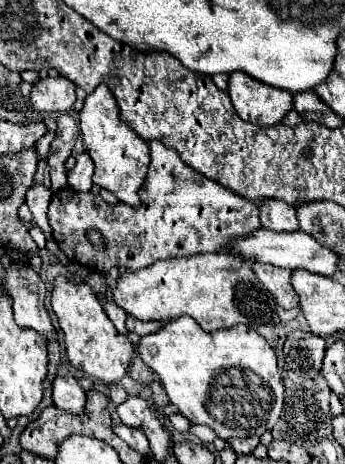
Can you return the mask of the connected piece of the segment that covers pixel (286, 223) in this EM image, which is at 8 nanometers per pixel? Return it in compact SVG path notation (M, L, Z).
M277 199L265 201L259 207L261 211L261 225L271 231L299 231L299 221L295 207L289 207L287 203L281 203Z

